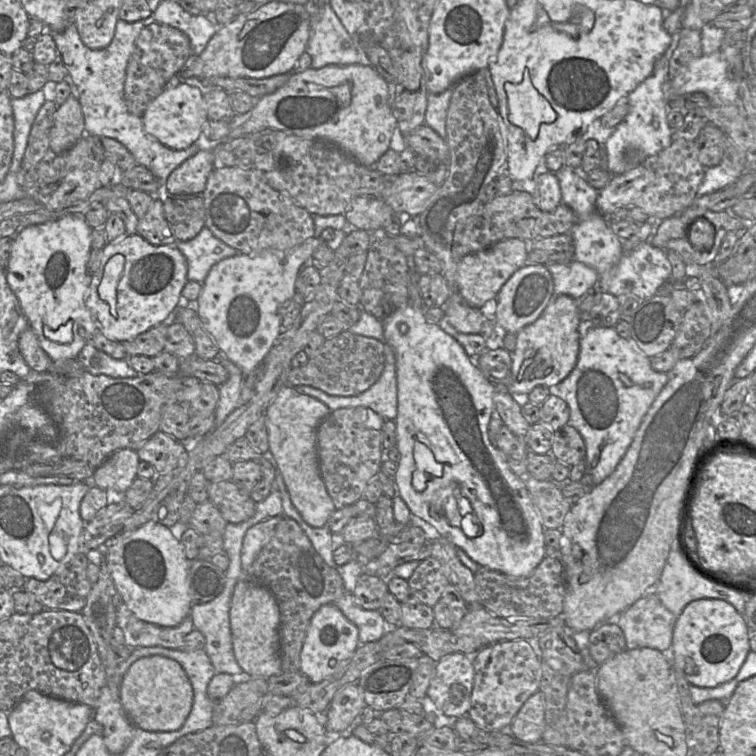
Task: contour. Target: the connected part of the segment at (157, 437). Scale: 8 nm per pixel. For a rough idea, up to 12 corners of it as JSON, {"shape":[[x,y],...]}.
{"shape":[[160,430],[137,453],[158,474],[187,457],[183,444]]}

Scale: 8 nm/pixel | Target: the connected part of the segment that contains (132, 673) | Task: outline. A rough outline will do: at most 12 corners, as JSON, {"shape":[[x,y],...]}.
{"shape":[[173,659],[136,660],[120,701],[134,727],[185,723],[192,685]]}

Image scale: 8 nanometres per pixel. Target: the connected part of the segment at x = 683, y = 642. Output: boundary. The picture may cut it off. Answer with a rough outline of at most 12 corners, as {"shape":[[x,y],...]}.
{"shape":[[721,599],[676,619],[674,668],[718,686],[750,652],[745,618]]}

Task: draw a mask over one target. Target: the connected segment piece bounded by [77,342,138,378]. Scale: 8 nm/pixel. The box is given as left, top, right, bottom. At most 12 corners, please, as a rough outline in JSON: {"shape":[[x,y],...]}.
{"shape":[[90,342],[77,359],[94,375],[138,374],[127,361],[110,357]]}

